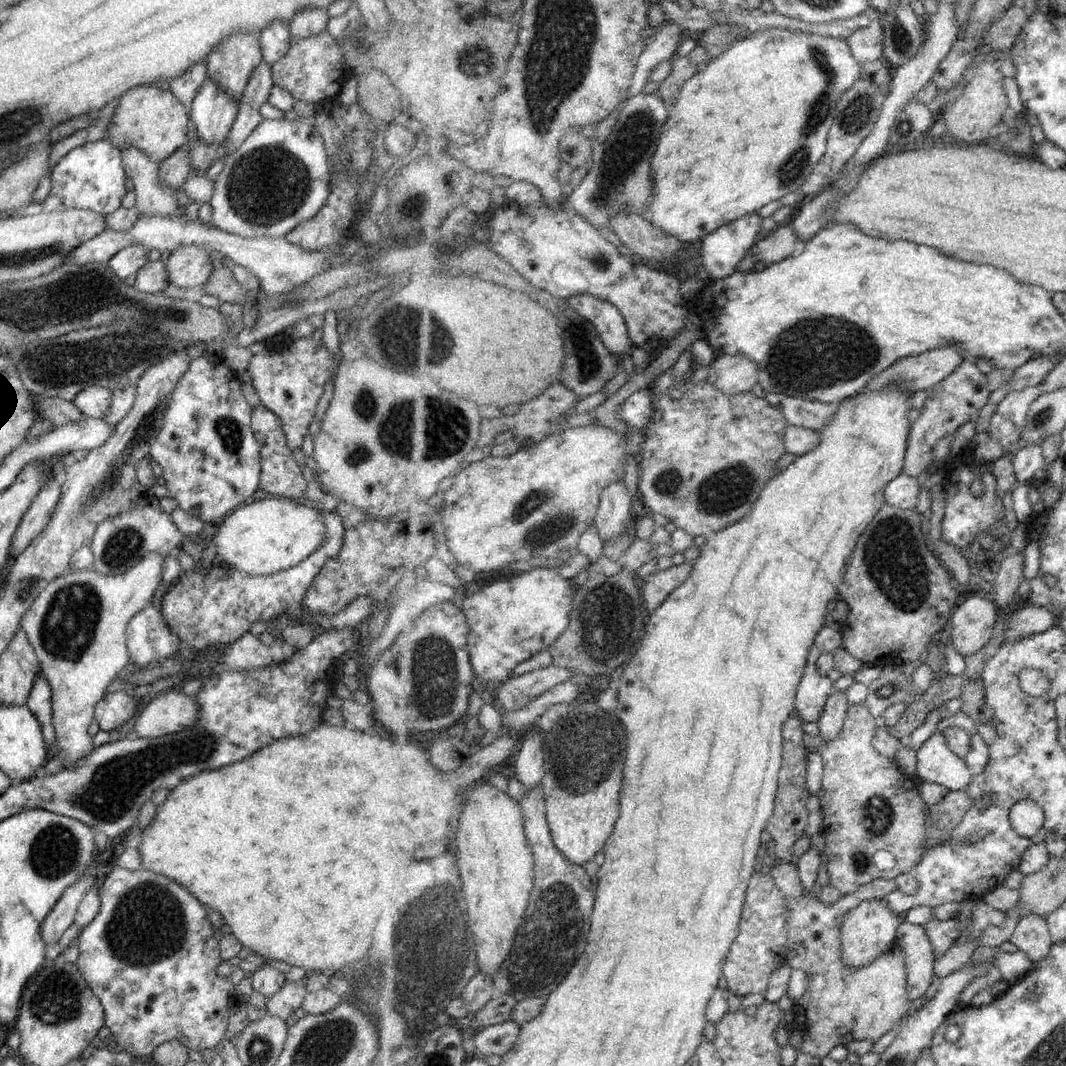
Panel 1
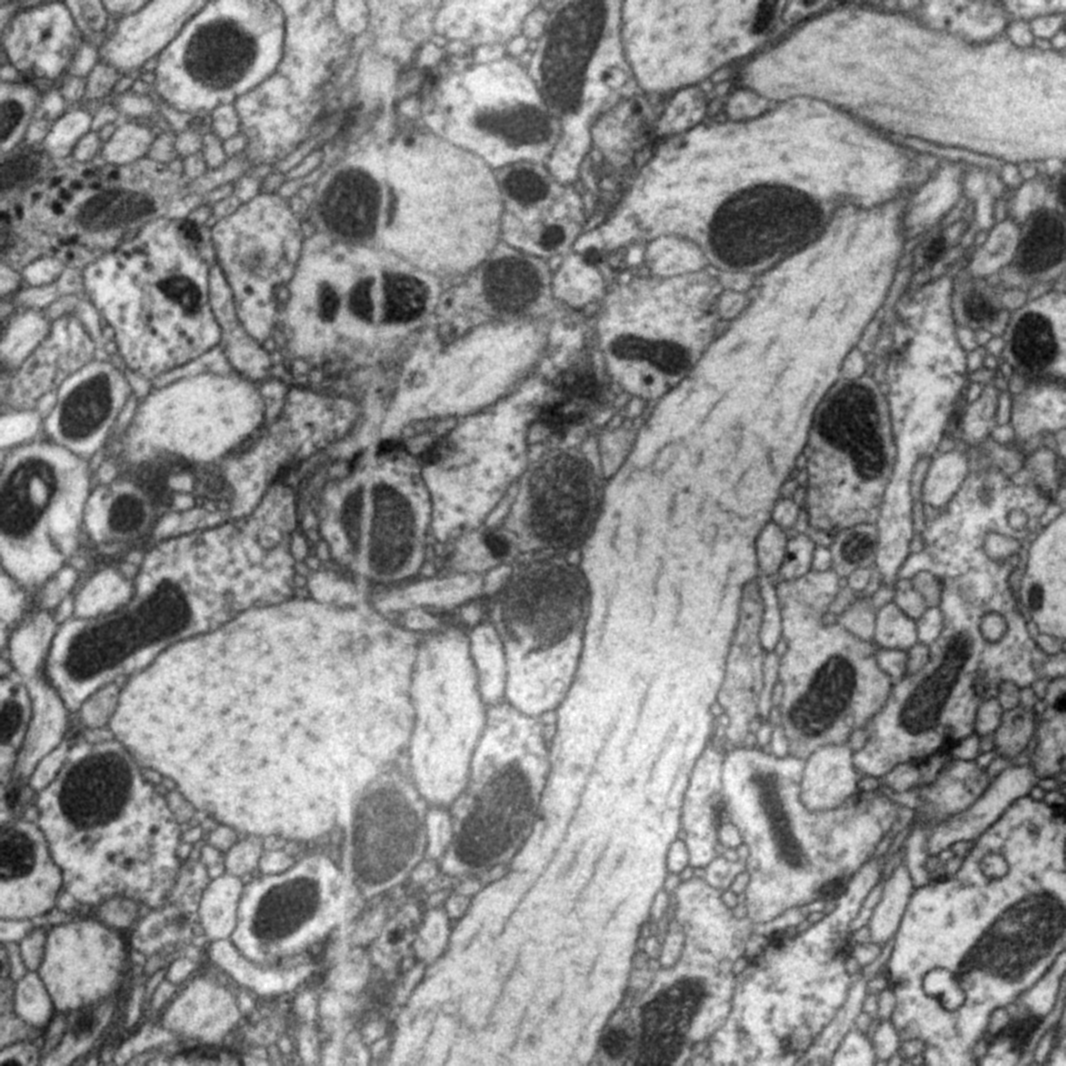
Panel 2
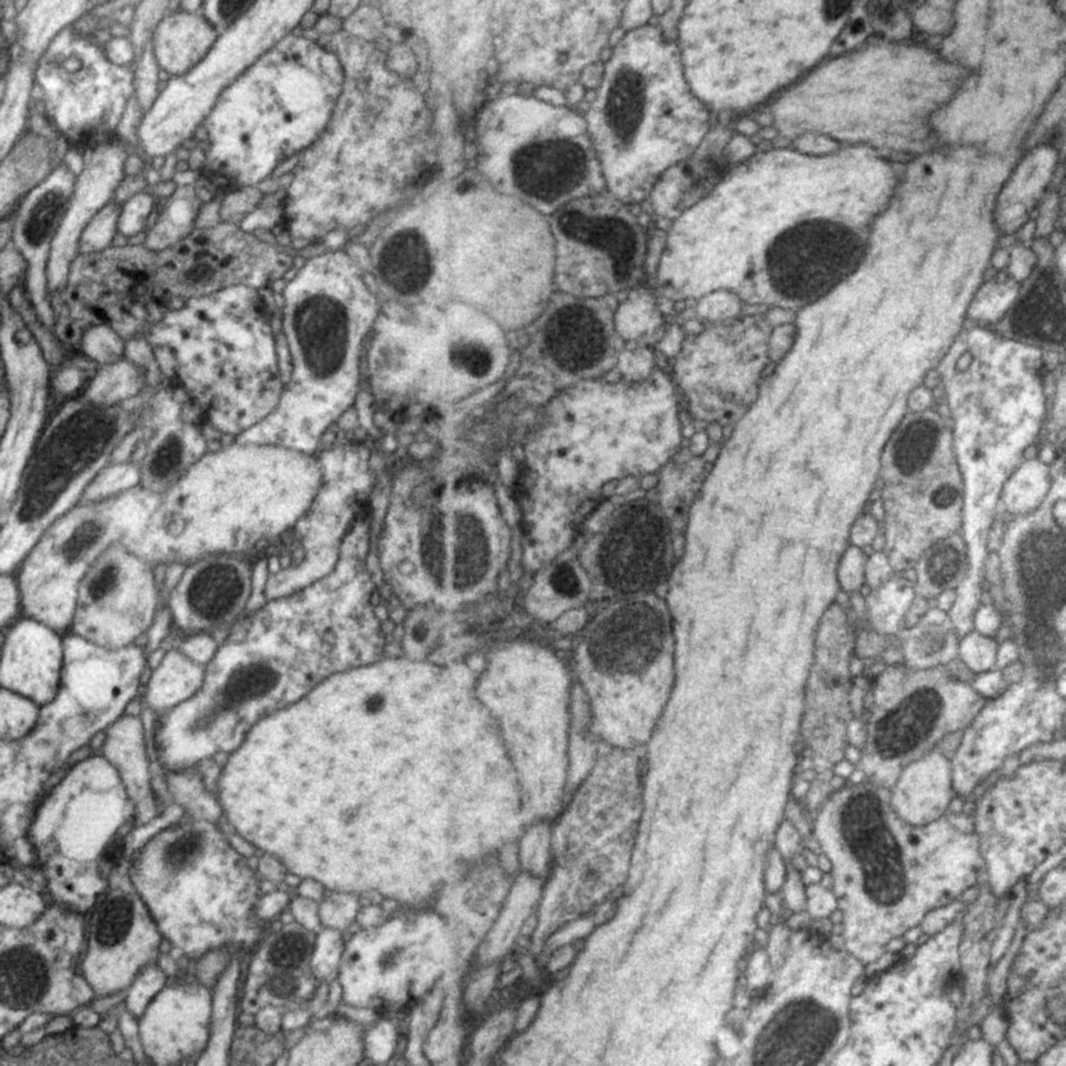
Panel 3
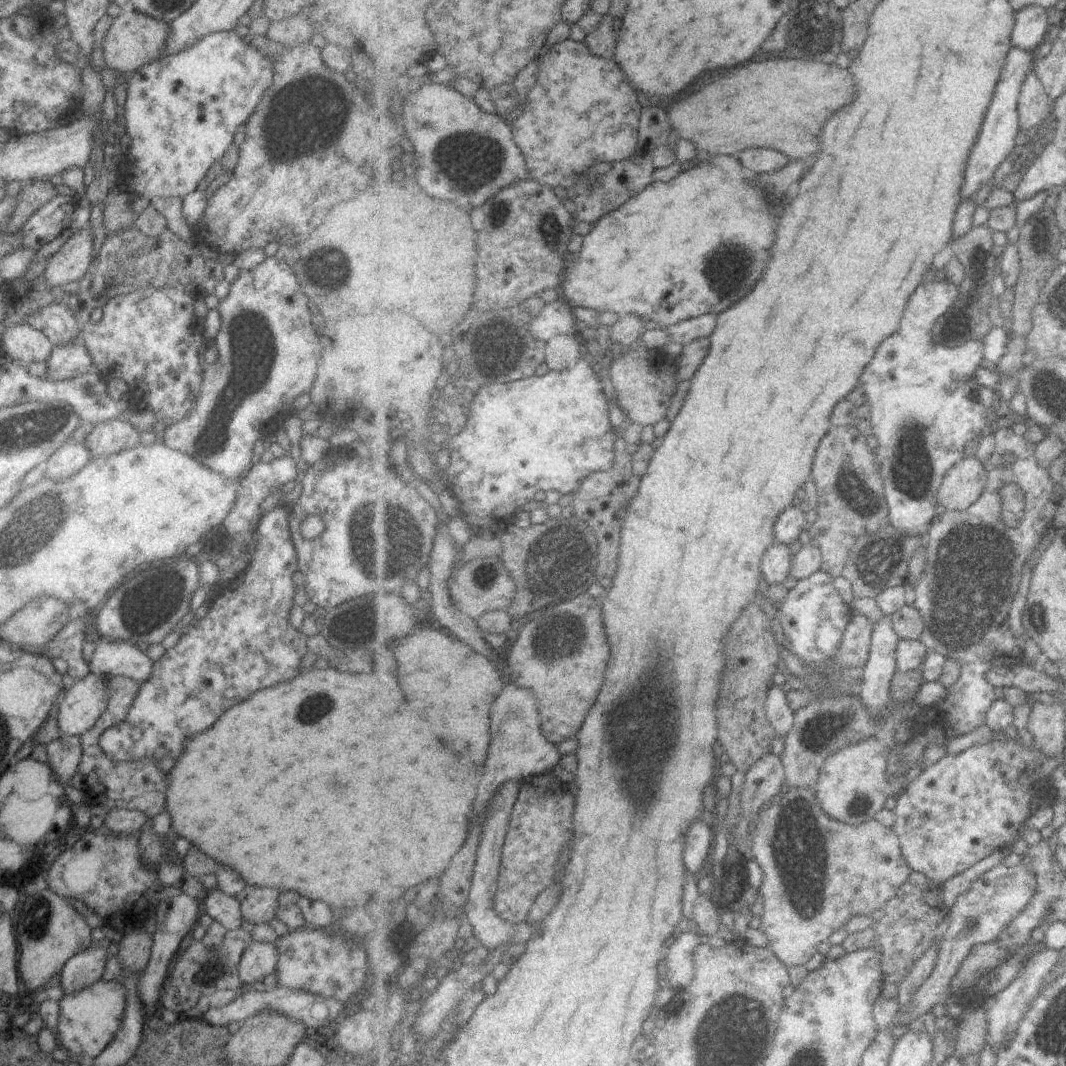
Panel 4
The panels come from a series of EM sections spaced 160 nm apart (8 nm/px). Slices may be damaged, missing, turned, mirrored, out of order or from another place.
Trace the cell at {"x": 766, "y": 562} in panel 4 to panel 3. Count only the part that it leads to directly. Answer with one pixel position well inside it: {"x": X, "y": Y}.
{"x": 853, "y": 570}

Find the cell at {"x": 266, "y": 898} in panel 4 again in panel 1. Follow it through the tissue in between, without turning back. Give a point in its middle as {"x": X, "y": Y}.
{"x": 281, "y": 1005}

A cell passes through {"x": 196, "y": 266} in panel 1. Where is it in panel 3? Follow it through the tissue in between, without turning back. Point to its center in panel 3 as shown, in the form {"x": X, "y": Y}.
{"x": 177, "y": 216}

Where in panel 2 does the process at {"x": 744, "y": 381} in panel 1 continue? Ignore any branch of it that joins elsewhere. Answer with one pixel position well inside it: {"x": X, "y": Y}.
{"x": 672, "y": 256}

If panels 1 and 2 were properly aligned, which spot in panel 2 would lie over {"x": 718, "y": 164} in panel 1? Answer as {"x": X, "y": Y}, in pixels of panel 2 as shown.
{"x": 677, "y": 31}

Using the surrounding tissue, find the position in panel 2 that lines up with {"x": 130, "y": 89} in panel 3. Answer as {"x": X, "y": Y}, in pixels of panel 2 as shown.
{"x": 76, "y": 17}

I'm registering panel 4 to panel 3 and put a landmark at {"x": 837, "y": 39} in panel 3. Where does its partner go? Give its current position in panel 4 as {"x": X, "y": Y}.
{"x": 770, "y": 46}

